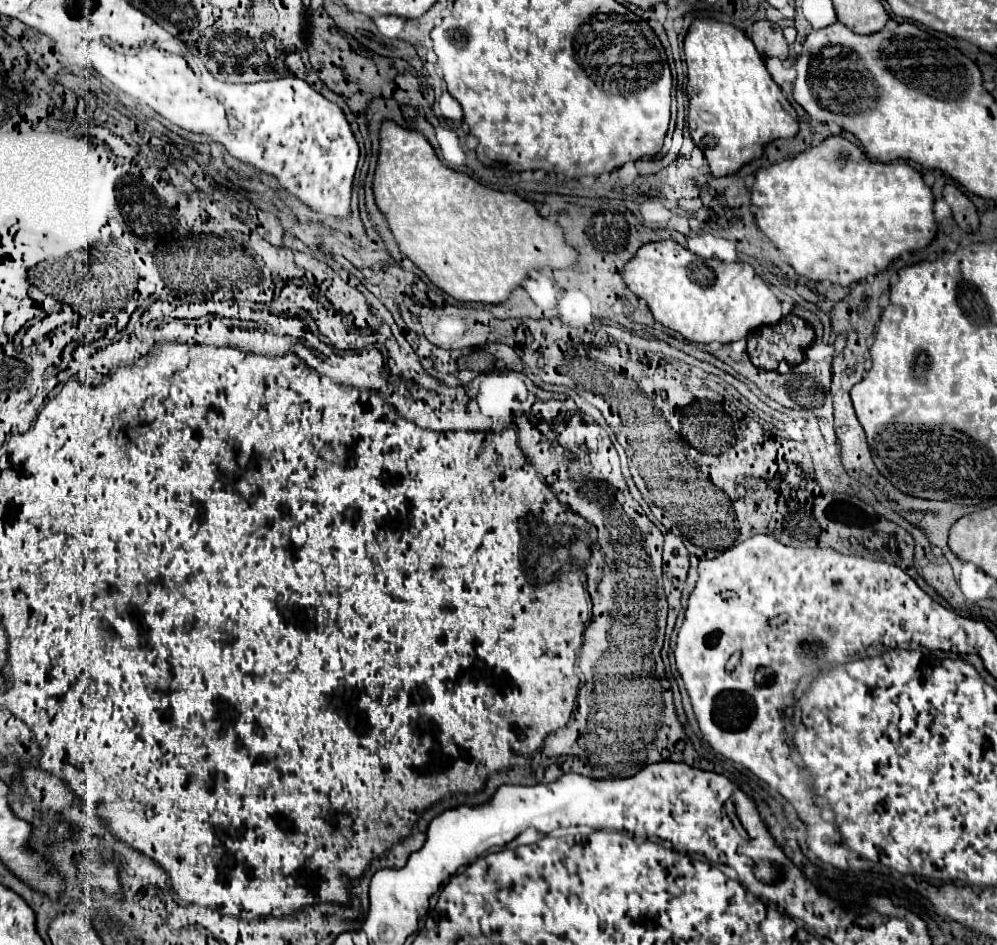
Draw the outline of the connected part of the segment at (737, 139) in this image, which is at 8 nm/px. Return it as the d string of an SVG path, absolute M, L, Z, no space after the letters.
M695 19L685 37L685 61L687 61L687 97L689 97L689 131L693 143L703 151L711 175L725 177L737 173L741 167L763 155L765 145L775 139L795 137L799 133L799 119L791 103L771 79L761 55L753 41L733 25L723 25L715 19Z

